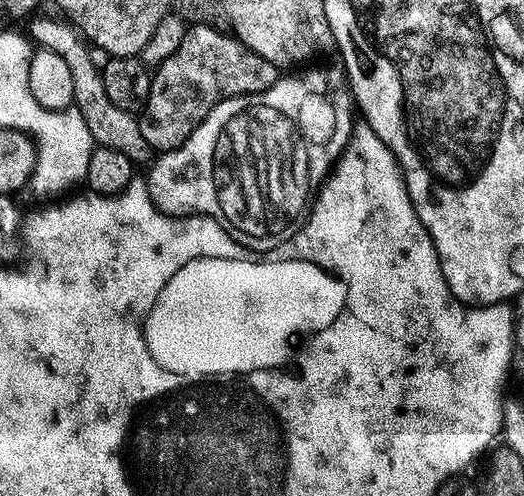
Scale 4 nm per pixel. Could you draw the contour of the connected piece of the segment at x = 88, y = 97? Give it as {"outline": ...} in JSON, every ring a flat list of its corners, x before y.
{"outline":[[42,16,33,17,28,28,31,41,41,49,50,50,64,58,72,74,72,86,75,107,82,112,86,126,90,129,92,141,95,145,113,148,116,152,126,156,134,164,140,162,149,163,153,157,152,146,146,144,145,137,141,135,139,119,127,110,116,107,106,94,105,84,101,78,98,66,96,68,85,41,77,34,77,31,65,21,60,22]]}

